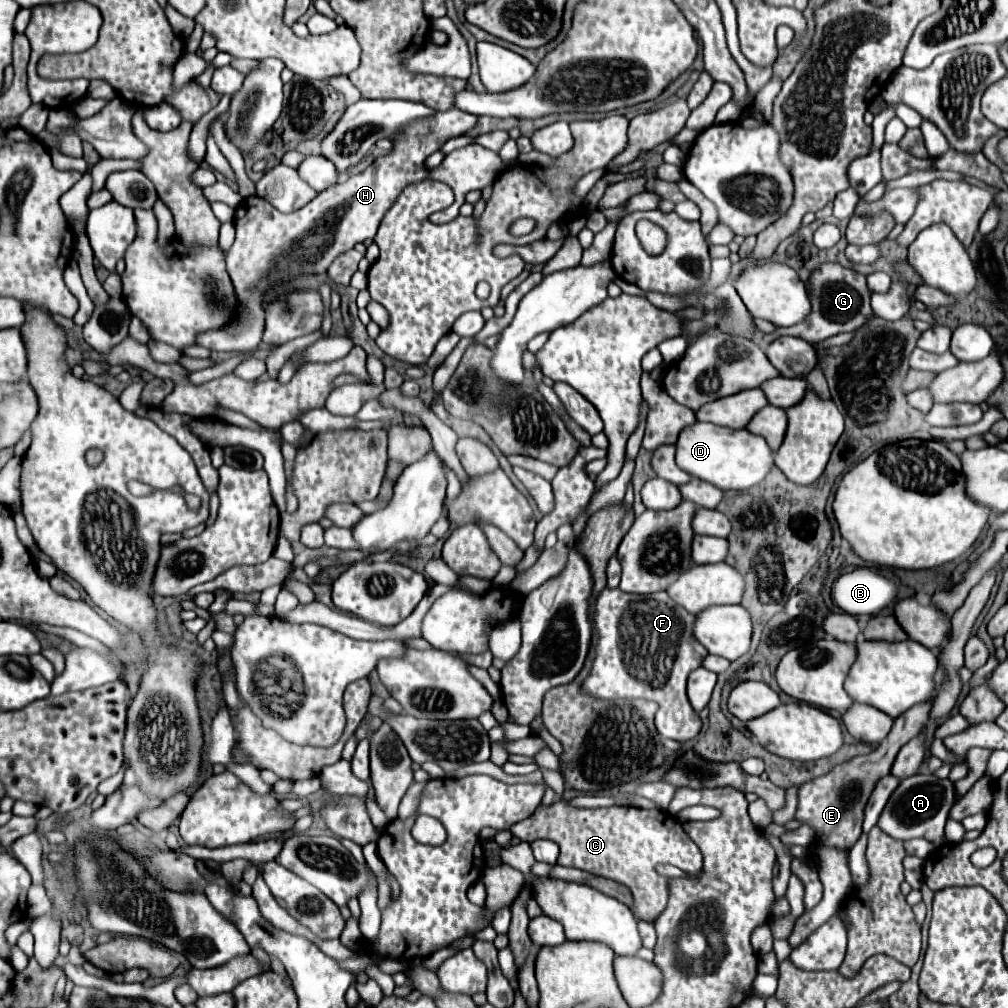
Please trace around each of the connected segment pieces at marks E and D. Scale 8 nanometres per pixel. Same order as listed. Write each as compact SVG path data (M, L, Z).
M932 701L926 705L916 705L916 707L908 709L906 713L902 713L900 717L896 717L890 735L872 753L844 761L844 763L836 765L830 773L816 777L812 781L806 781L804 785L798 787L798 809L796 809L794 819L800 825L810 825L816 831L814 841L810 843L810 849L808 849L810 859L814 859L818 855L818 849L822 849L822 847L850 851L850 847L858 841L858 837L862 835L864 807L866 807L876 783L884 775L890 773L900 747L904 743L908 743L914 735L918 735L918 731L922 731L922 727L926 725L928 713L930 713L930 705L932 705Z
M694 423L678 437L676 463L692 477L708 481L722 491L740 491L764 481L764 477L774 467L774 451L766 445L764 437L754 435L748 429L730 429L714 423Z

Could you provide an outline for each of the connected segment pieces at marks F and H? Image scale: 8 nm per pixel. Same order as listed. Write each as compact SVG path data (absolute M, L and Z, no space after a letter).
M604 589L596 597L594 609L594 659L590 673L582 681L582 693L598 699L648 699L660 707L654 725L662 737L690 741L700 733L702 721L686 695L686 679L708 655L694 639L696 615L686 613L666 591L650 595L630 595L620 589Z
M436 113L432 119L414 121L406 127L402 137L394 143L394 149L376 159L374 165L364 169L360 175L352 175L346 183L334 185L322 193L318 193L308 205L294 213L280 213L262 197L248 197L236 207L236 241L226 253L228 273L232 277L240 313L238 321L220 329L208 331L198 337L198 345L208 347L210 351L234 351L248 353L260 345L262 329L264 329L264 309L262 297L272 283L302 275L302 273L324 273L330 263L344 251L352 249L356 243L366 239L374 239L378 225L390 205L398 199L404 187L412 183L420 183L424 179L442 181L452 187L456 199L448 209L430 215L432 223L448 223L458 217L458 211L464 203L464 197L472 189L484 189L492 179L496 169L500 169L502 159L498 153L488 151L480 145L468 145L452 151L444 157L442 165L436 169L426 169L424 159L432 155L434 149L434 125L448 127L448 139L464 135L464 123L474 123L476 117L470 113Z

